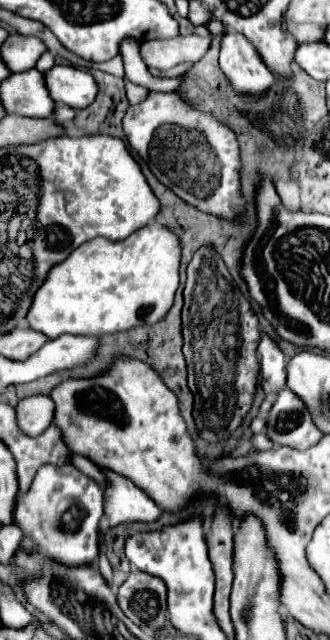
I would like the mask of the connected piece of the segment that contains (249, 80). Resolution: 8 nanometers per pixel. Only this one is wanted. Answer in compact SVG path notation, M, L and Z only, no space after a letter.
M225 31L221 35L219 65L239 93L259 95L275 81L275 75L267 69L267 65L263 65L263 59L259 59L251 41L235 31Z

